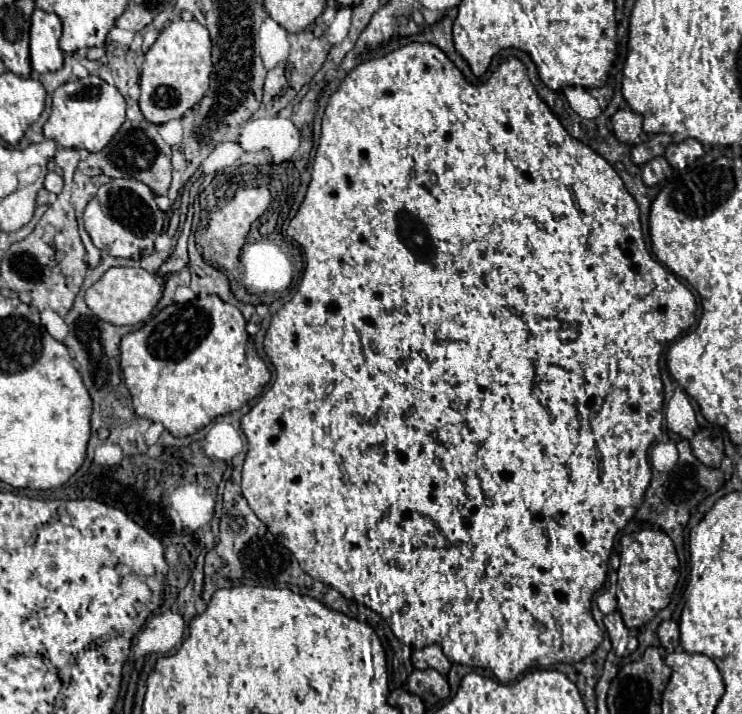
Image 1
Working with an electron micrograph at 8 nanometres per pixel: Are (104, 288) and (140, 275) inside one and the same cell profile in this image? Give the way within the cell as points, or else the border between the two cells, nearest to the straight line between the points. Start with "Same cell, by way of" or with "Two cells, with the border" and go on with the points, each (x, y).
Same cell, by way of (124, 289)

